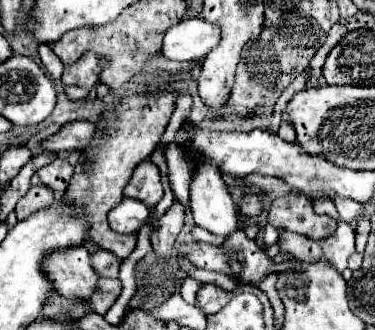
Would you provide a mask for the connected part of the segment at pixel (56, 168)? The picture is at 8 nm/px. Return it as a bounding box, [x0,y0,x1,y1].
[36,158,74,192]

